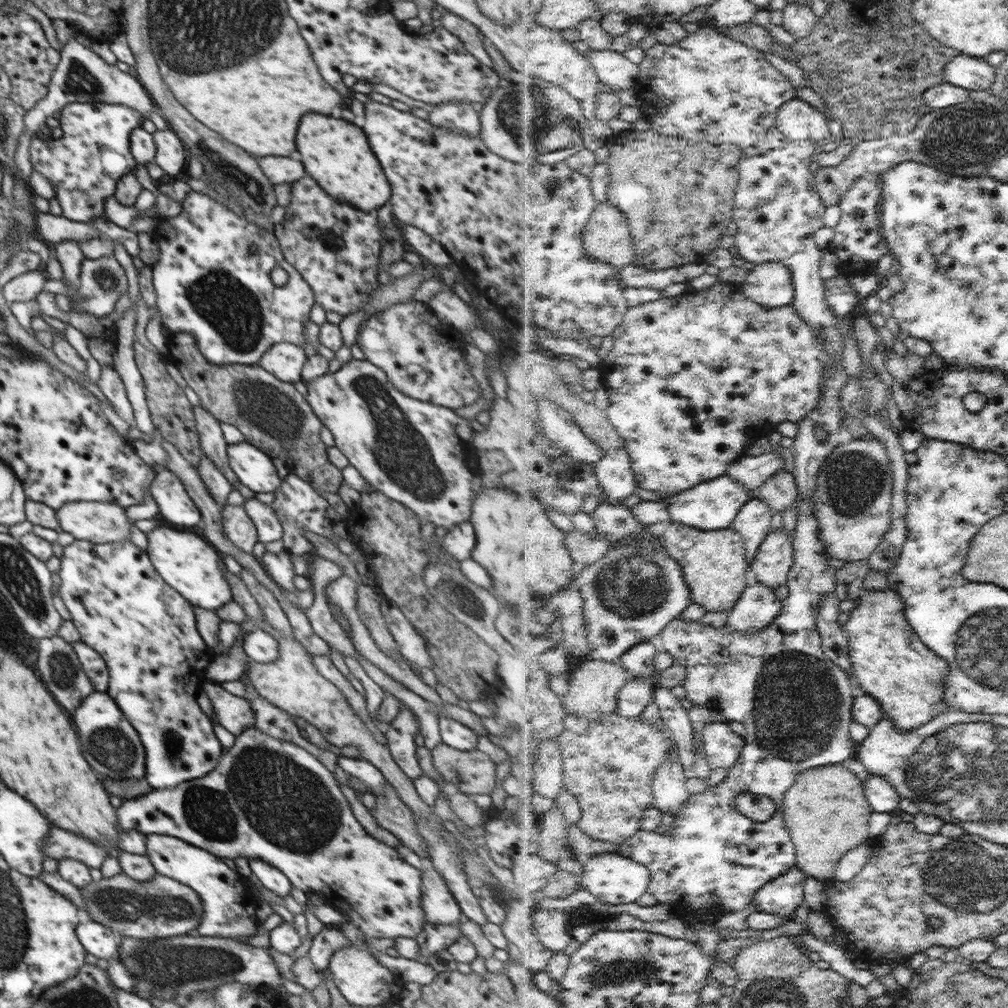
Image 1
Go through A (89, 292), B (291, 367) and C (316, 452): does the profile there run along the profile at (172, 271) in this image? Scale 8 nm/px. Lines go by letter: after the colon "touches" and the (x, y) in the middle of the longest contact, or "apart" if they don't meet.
A: apart
B: touches (277, 343)
C: touches (205, 357)

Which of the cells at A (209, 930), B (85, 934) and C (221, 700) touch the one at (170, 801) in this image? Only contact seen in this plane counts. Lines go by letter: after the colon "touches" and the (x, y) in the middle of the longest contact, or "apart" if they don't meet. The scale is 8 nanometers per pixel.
A: touches (187, 843)
B: apart
C: touches (244, 729)

